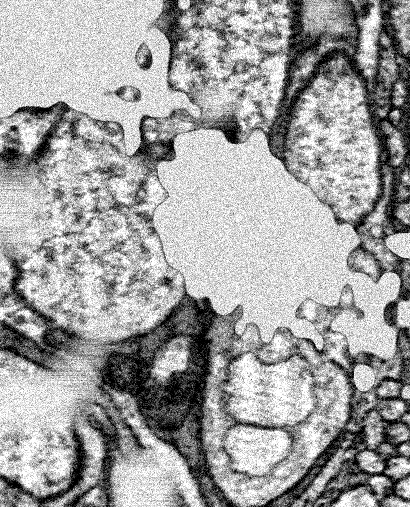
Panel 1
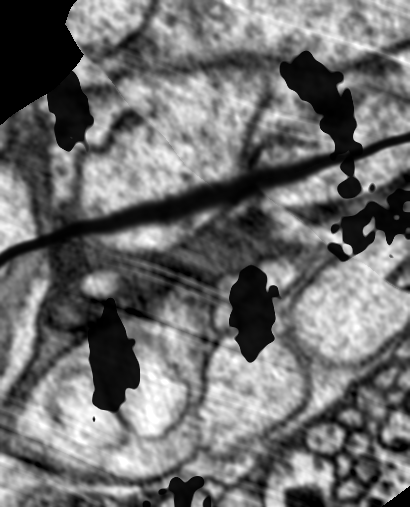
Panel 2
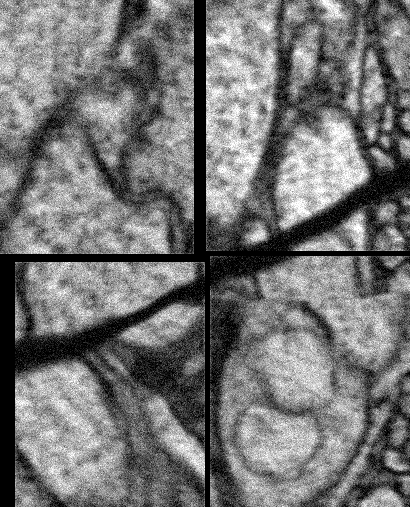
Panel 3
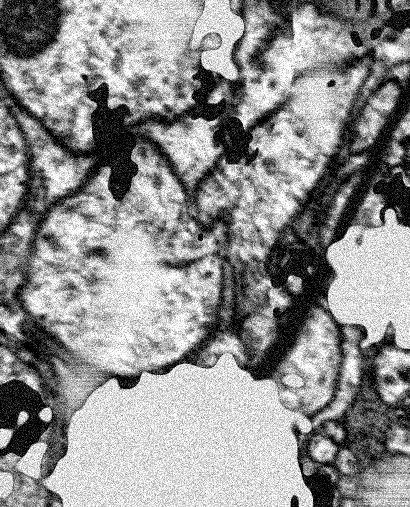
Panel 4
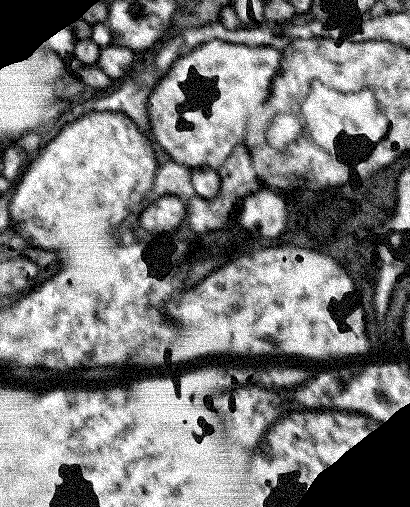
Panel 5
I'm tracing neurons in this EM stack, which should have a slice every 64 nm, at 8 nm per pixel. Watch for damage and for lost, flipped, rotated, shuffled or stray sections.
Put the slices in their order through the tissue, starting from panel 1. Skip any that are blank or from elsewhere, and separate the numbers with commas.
1, 2, 3, 5, 4

